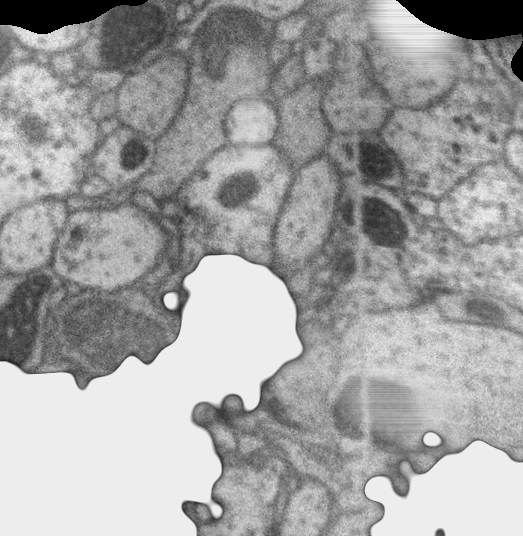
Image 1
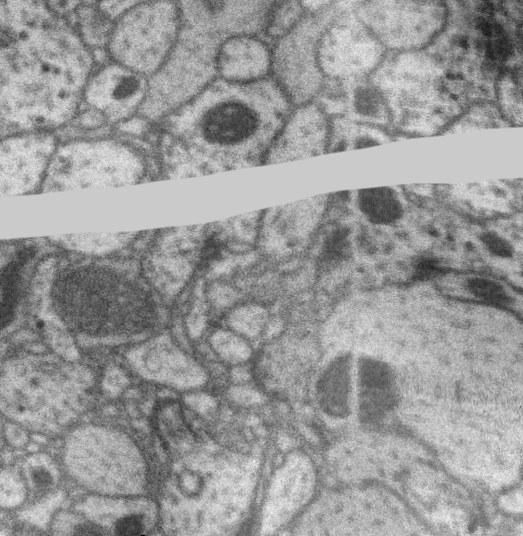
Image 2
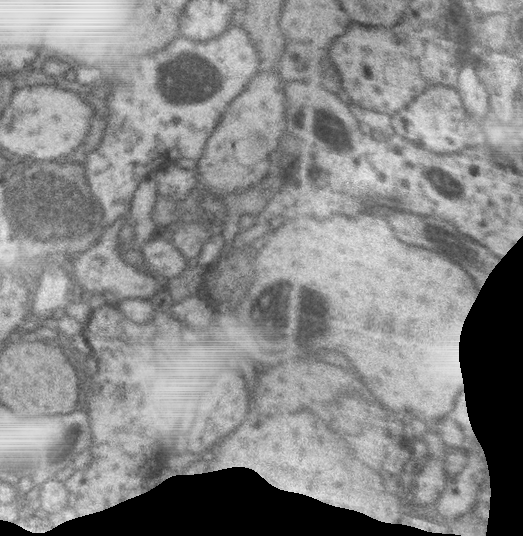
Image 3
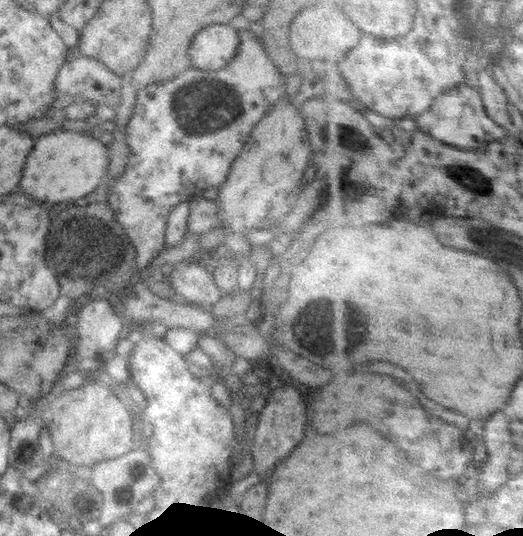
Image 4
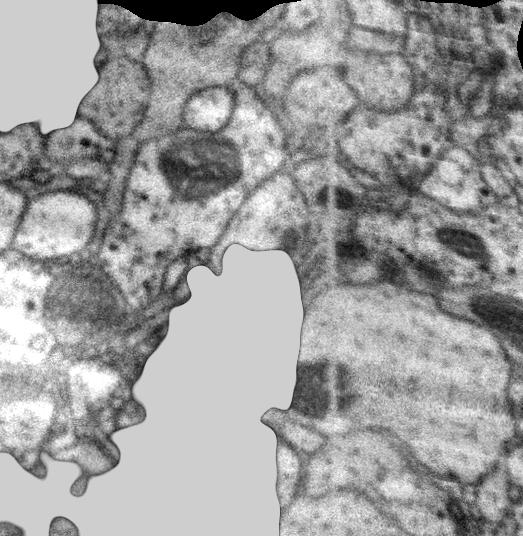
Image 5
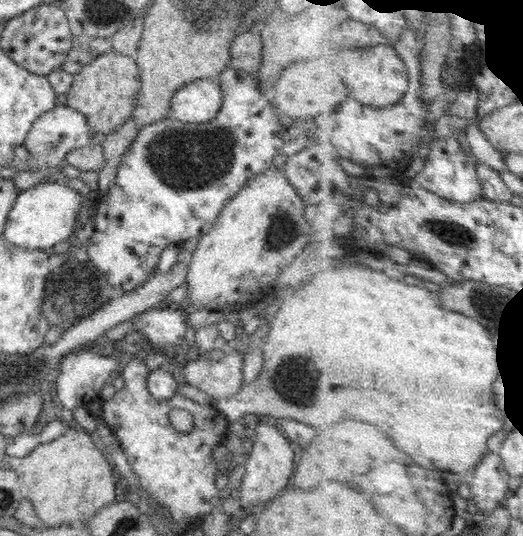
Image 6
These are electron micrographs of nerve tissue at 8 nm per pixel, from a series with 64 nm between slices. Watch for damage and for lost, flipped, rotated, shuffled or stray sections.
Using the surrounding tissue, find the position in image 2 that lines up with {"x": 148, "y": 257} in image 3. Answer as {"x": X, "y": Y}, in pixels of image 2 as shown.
{"x": 206, "y": 346}

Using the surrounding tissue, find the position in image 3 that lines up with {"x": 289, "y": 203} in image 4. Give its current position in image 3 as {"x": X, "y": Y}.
{"x": 257, "y": 184}

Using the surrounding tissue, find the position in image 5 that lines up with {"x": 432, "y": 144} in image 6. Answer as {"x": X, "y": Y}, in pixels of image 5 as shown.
{"x": 438, "y": 153}

